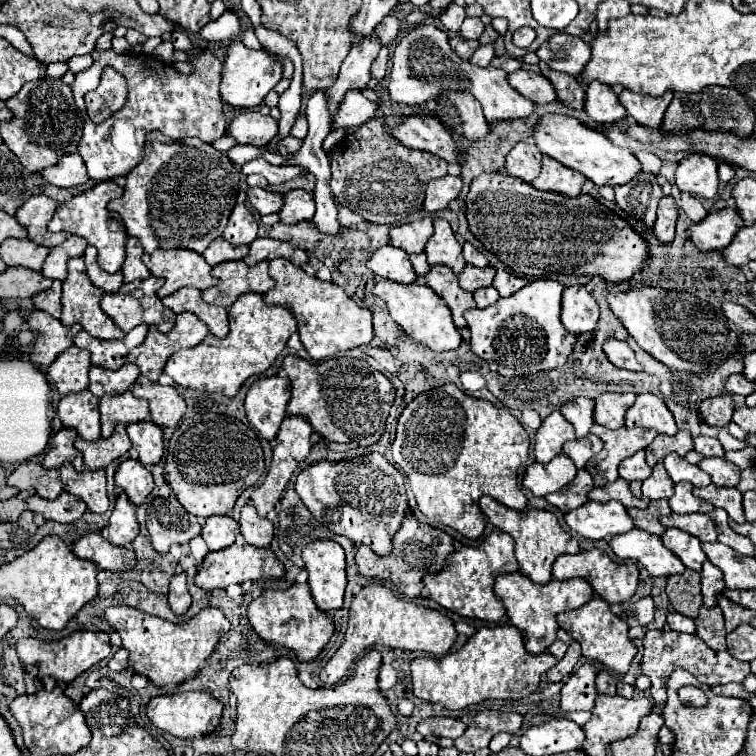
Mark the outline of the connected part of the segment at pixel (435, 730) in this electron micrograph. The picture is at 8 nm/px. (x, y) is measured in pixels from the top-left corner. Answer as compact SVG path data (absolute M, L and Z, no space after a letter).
M431 717L425 719L417 725L417 731L423 737L449 737L449 739L457 739L459 735L463 735L463 731L467 729L467 725L463 725L459 719L453 717Z

